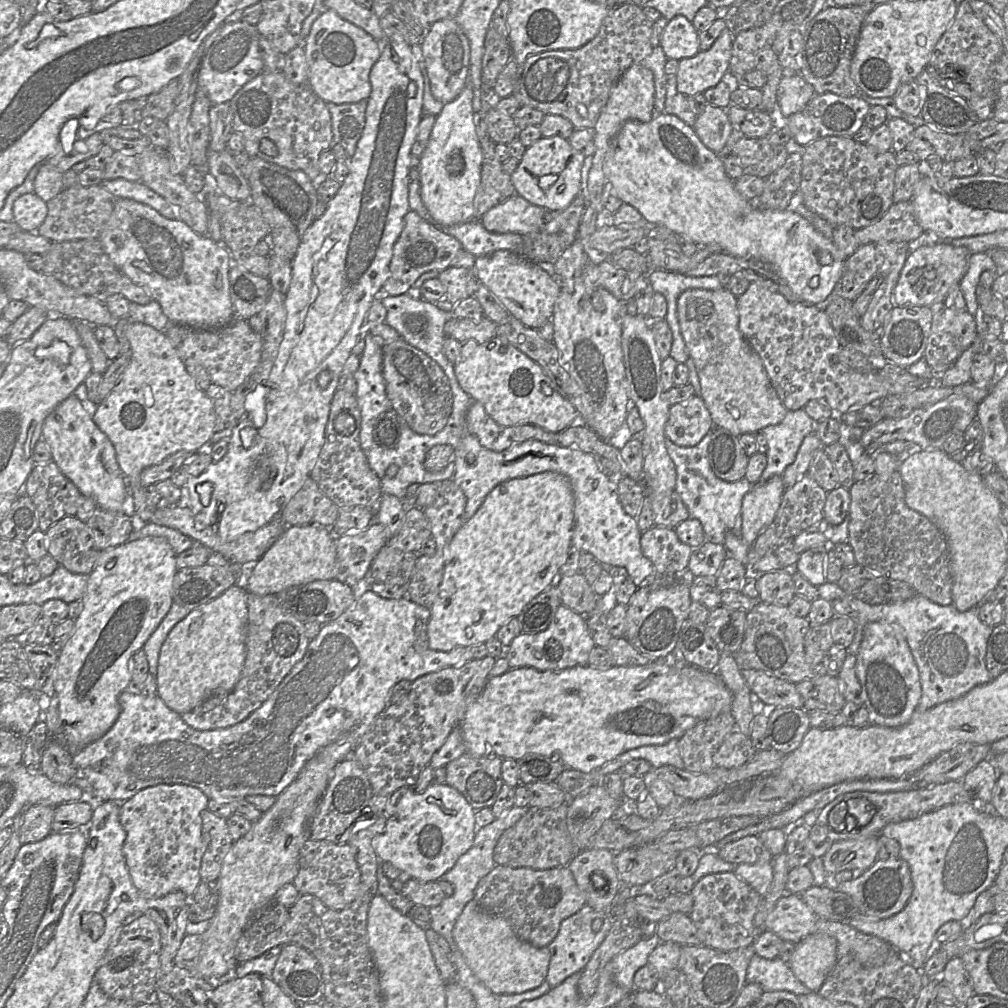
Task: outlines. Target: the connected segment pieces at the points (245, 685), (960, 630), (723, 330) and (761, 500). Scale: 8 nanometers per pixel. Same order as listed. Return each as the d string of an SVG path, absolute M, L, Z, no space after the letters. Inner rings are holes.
M249 592L247 594L247 609L246 658L240 678L231 690L212 696L192 711L181 714L183 721L196 730L206 731L227 728L245 720L269 698L306 653L310 640L306 636L304 623L284 613L278 604L276 595L260 596Z
M826 581L817 588L820 598L830 602L836 599L848 600L858 611L856 633L852 644L847 648L848 654L857 654L863 638L864 626L869 622L885 621L898 624L902 628L920 673L922 695L918 710L924 711L943 702L957 699L975 686L993 679L985 660L987 642L993 627L979 619L978 607L961 612L953 604L939 605L920 594L895 603L868 604L847 594L838 583Z
M726 287L719 290L688 289L677 300L677 316L681 334L699 377L701 395L714 426L723 427L735 436L757 433L769 425L779 424L787 413L778 397L758 353L739 330L737 297Z
M782 476L753 484L741 508L741 538L745 543L753 545L759 534L773 522L785 490Z

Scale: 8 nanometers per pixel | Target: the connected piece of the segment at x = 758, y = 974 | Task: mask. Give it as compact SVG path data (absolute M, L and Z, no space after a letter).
M756 953L749 962L745 982L759 984L763 992L787 991L796 996L811 992L779 957L765 959Z

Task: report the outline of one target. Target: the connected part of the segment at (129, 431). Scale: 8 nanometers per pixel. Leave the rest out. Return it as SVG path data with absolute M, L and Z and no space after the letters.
M130 321L126 329L126 336L130 343L130 352L131 352L131 362L129 366L125 369L125 371L119 378L119 381L115 385L115 387L111 390L111 392L106 397L106 399L96 406L89 406L89 407L91 408L92 419L94 423L103 433L106 434L106 436L114 445L118 464L123 474L126 477L126 482L128 486L128 496L127 496L125 514L135 519L135 528L136 528L137 524L145 524L149 522L153 515L153 509L155 509L155 507L148 507L148 504L146 502L144 486L142 486L140 482L140 475L142 471L150 466L154 466L162 463L166 458L168 458L169 456L179 451L197 453L199 451L205 450L208 446L211 445L210 441L213 436L214 428L216 425L216 413L215 413L213 401L205 393L205 391L203 391L198 387L195 379L186 370L184 362L178 355L172 342L163 331L159 332L158 330L154 329L149 325L146 325L140 322Z

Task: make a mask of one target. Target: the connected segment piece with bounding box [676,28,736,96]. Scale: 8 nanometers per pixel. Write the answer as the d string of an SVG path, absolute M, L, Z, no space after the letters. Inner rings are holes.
M726 28L709 50L700 50L695 56L680 60L676 73L678 91L686 96L703 94L726 79L735 37Z

